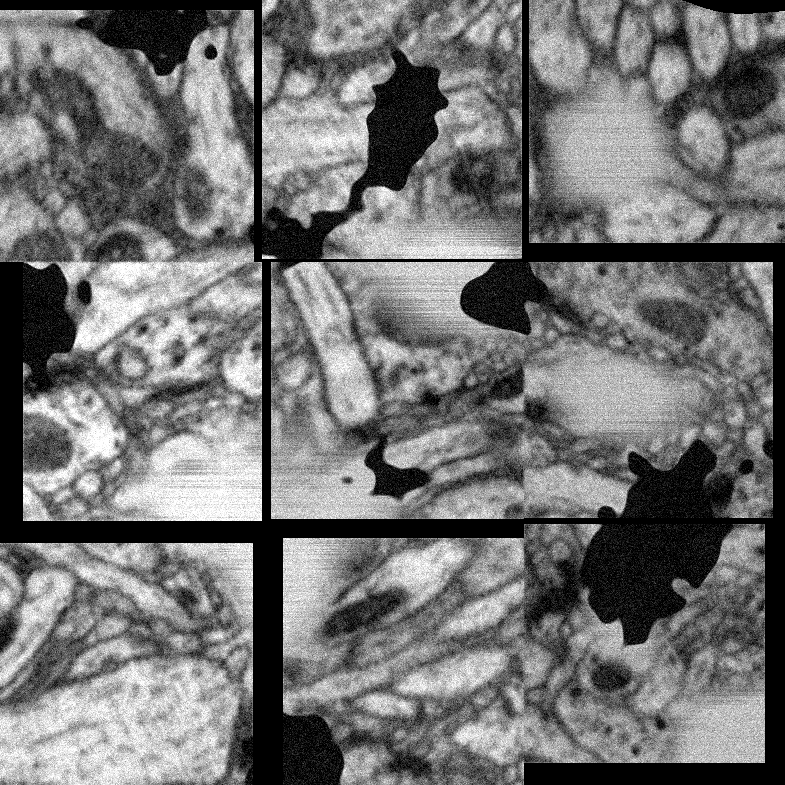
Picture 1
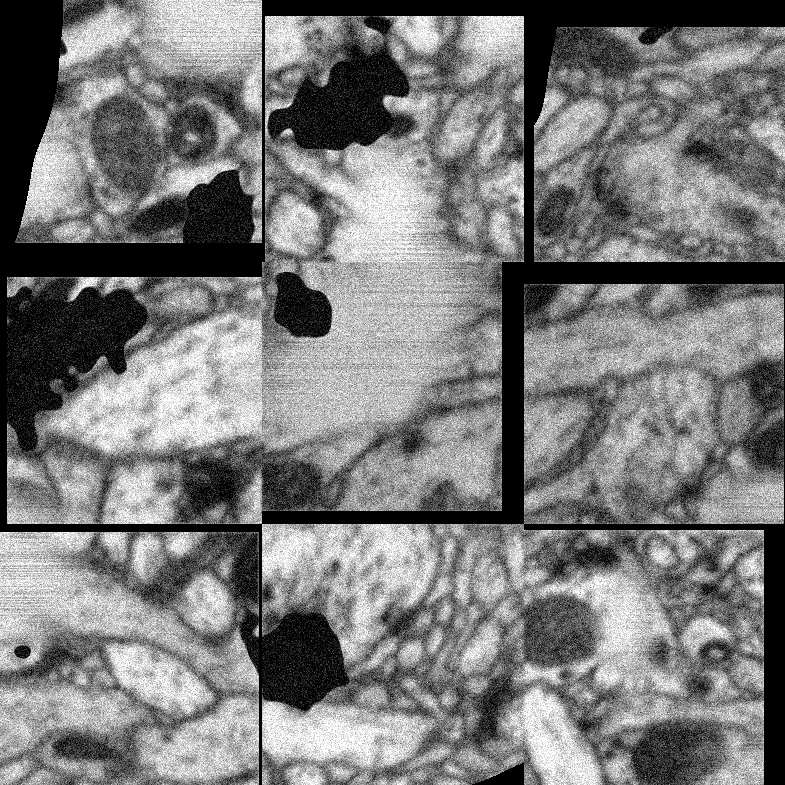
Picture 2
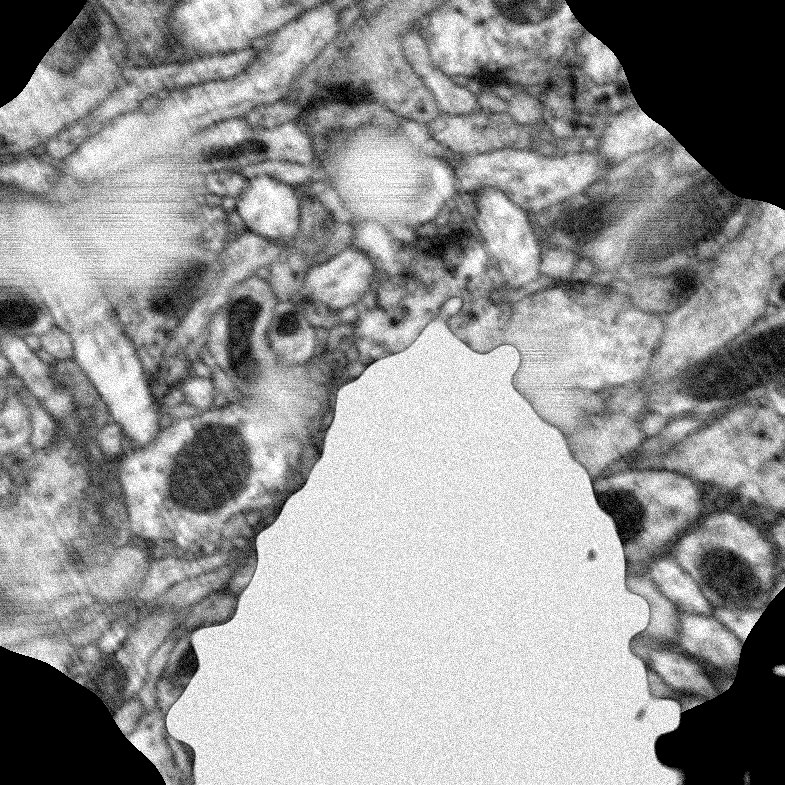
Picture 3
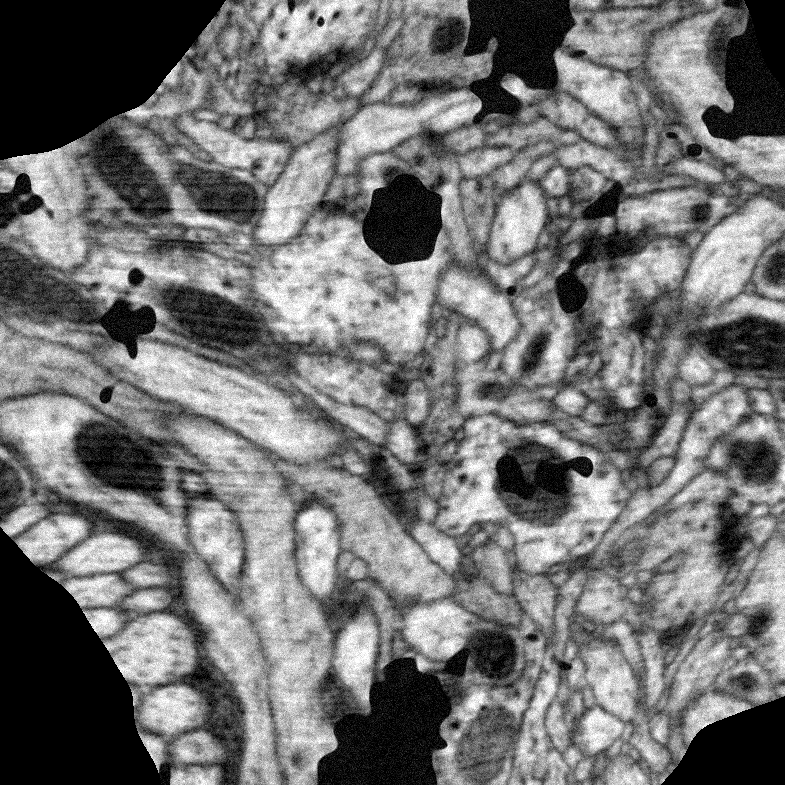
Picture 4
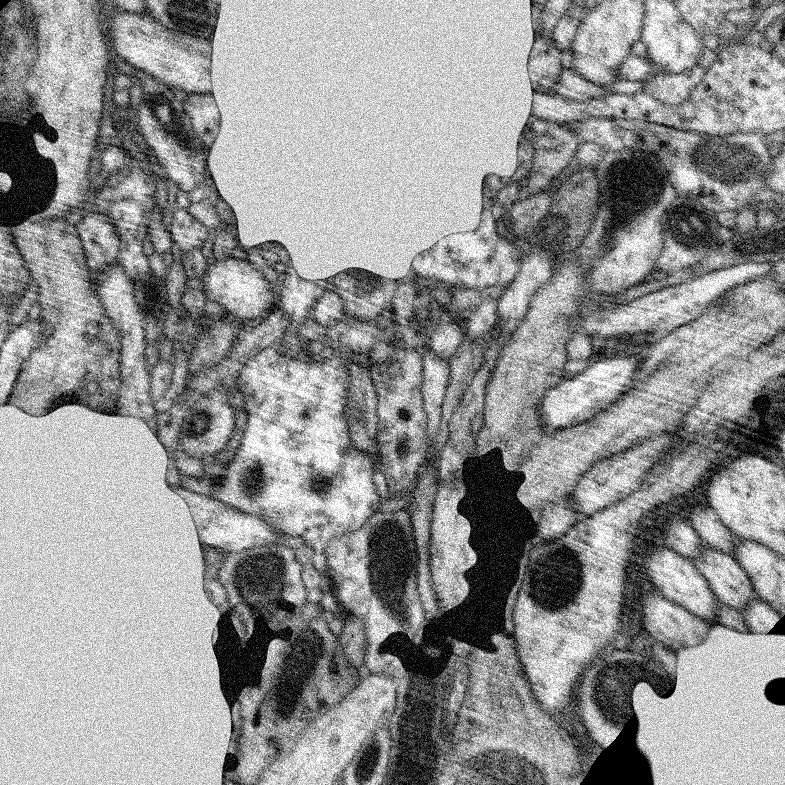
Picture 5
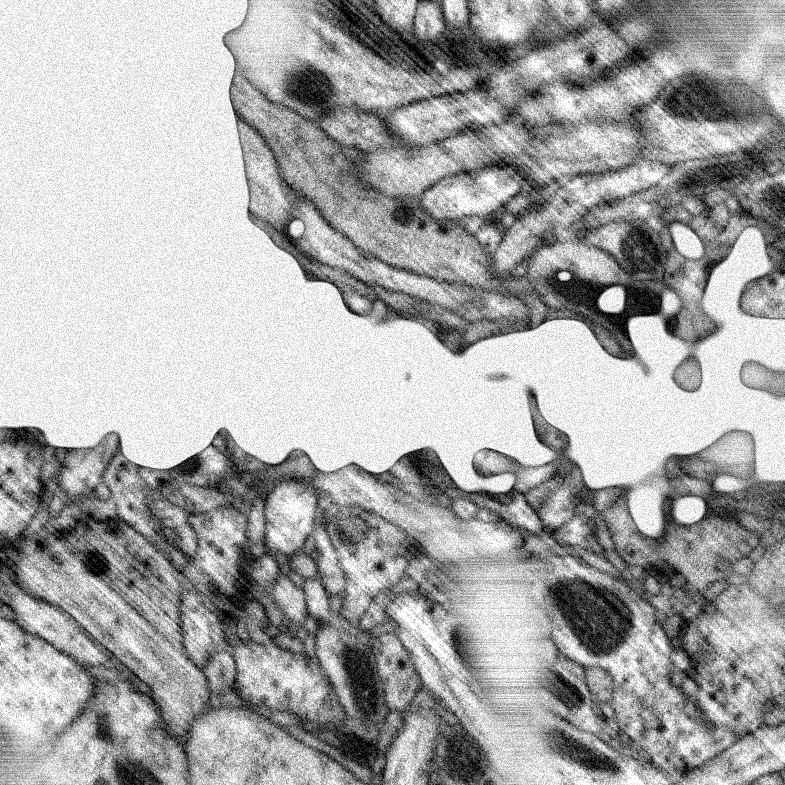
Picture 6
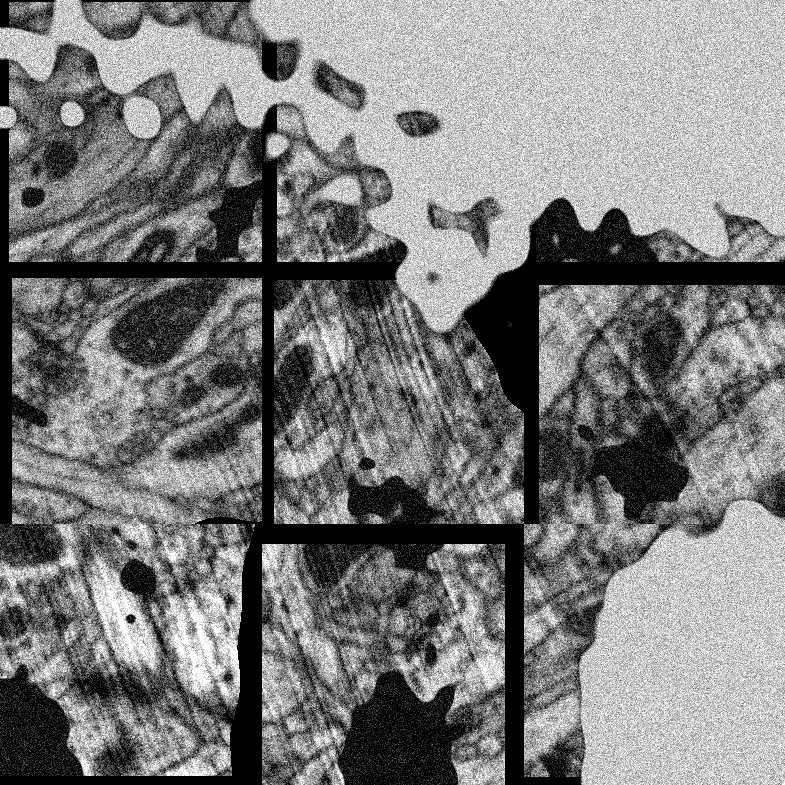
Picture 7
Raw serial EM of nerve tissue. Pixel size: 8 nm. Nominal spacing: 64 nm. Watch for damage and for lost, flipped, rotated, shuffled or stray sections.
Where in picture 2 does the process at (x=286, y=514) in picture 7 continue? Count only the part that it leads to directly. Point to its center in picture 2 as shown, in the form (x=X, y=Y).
(x=301, y=29)

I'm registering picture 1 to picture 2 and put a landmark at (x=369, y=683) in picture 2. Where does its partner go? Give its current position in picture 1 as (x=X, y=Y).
(x=604, y=456)

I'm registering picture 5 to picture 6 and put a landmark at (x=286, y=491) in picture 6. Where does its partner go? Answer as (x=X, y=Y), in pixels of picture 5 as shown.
(x=262, y=309)

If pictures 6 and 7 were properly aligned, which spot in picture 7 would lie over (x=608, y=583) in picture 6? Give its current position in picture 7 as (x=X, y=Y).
(x=139, y=302)

